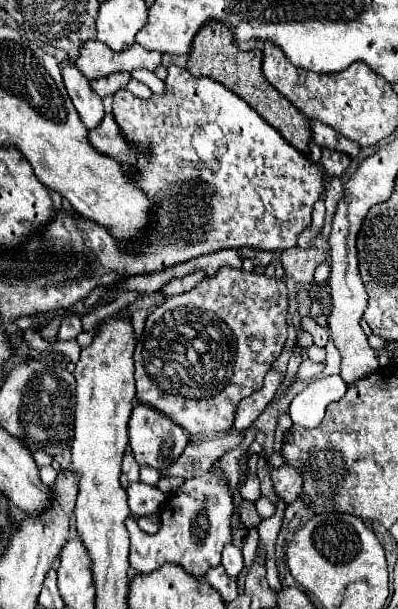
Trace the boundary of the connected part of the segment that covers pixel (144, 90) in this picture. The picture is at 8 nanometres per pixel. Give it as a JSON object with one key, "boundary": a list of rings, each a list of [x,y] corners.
{"boundary":[[[131,79],[129,81],[129,87],[127,87],[135,97],[141,97],[141,99],[147,99],[147,97],[151,97],[151,89],[147,87],[147,85],[143,85],[143,83],[139,83],[137,79]]]}

